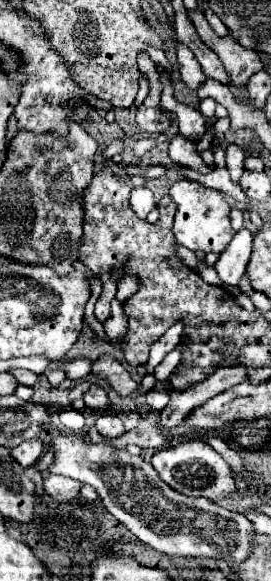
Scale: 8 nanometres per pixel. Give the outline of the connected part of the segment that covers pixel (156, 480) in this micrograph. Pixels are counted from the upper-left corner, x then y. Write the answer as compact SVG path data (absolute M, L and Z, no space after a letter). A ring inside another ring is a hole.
M67 434L51 436L49 448L53 448L49 472L93 486L105 508L149 548L173 558L205 556L237 564L247 560L255 536L253 524L243 514L229 512L211 500L189 498L165 488L167 484L143 456L131 456L127 450L117 450L107 442L93 444L81 436Z

